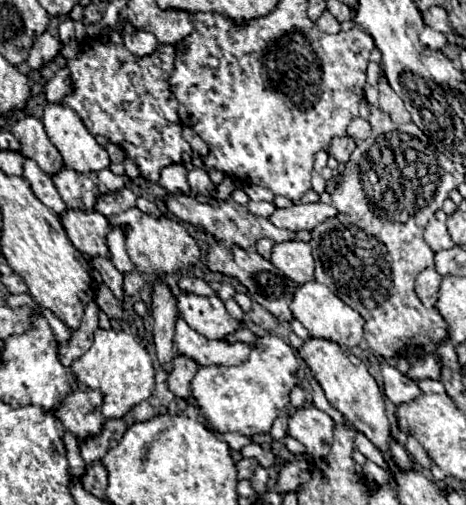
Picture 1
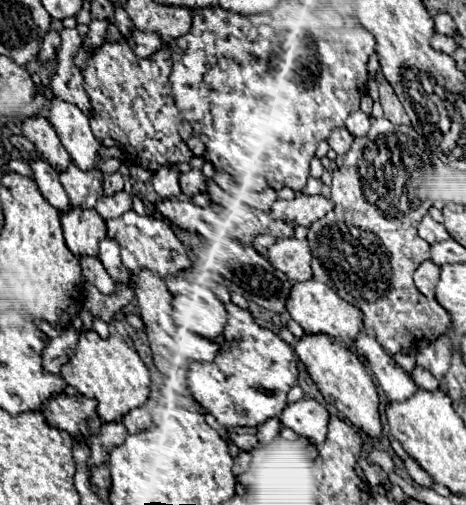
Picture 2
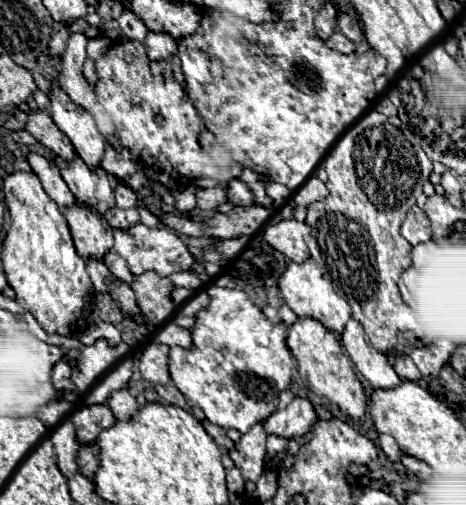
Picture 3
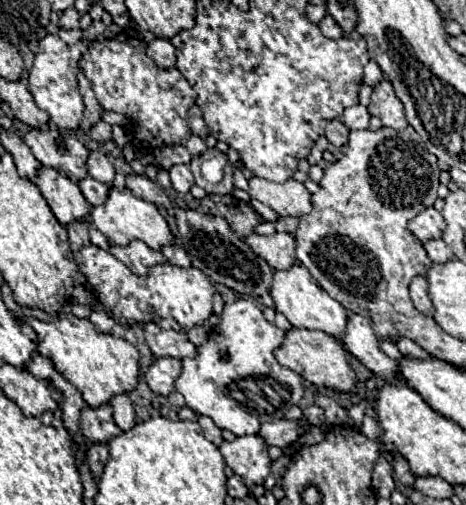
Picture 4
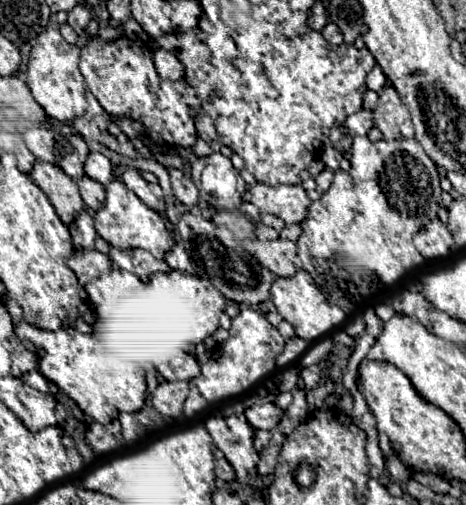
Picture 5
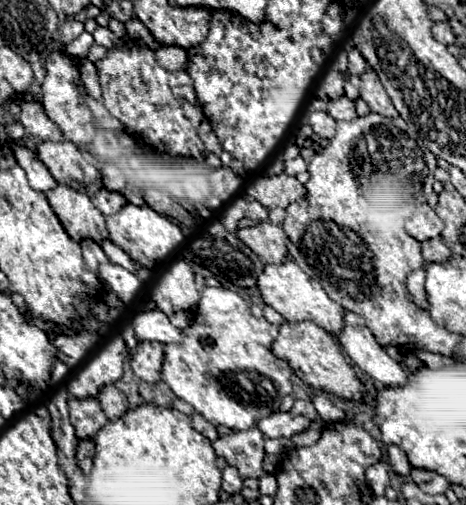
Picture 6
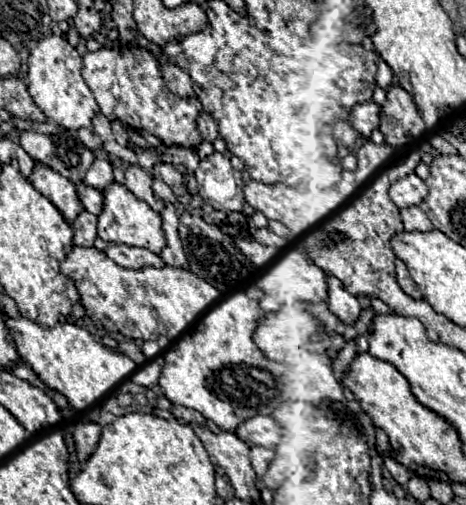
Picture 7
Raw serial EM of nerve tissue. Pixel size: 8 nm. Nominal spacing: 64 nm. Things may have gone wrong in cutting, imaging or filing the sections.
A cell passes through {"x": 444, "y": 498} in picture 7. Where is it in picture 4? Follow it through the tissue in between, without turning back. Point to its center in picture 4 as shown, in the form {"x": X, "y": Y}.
{"x": 434, "y": 488}

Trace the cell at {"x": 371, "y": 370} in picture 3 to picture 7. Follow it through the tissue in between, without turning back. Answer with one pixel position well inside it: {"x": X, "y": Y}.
{"x": 342, "y": 303}

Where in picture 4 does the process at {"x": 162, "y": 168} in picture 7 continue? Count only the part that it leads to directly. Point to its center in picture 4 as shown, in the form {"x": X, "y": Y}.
{"x": 180, "y": 175}

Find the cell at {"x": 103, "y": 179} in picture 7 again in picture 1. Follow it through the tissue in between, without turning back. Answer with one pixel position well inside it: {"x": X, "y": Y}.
{"x": 109, "y": 182}

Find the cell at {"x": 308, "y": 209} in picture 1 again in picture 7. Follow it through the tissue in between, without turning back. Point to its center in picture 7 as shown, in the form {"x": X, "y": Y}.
{"x": 280, "y": 202}

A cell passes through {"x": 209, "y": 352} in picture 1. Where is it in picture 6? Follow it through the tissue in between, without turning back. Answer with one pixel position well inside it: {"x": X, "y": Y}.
{"x": 154, "y": 326}

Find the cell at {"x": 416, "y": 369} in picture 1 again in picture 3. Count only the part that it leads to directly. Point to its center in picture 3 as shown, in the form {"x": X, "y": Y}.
{"x": 429, "y": 360}

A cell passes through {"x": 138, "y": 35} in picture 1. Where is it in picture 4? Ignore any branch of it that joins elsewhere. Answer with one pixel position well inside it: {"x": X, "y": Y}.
{"x": 161, "y": 52}

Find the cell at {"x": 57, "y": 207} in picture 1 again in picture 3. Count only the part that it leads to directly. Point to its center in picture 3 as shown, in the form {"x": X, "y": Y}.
{"x": 51, "y": 180}

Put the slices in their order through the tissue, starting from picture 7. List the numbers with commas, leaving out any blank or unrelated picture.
7, 5, 4, 6, 3, 2, 1

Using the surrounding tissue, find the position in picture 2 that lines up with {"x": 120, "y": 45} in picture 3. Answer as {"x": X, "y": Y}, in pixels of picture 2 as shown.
{"x": 113, "y": 43}

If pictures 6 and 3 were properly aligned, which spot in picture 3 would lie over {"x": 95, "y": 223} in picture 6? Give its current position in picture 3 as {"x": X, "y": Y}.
{"x": 101, "y": 233}

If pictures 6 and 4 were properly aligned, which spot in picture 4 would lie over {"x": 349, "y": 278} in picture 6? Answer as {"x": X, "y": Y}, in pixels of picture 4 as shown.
{"x": 359, "y": 286}

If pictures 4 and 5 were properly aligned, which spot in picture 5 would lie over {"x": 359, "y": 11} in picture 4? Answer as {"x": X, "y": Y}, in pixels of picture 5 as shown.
{"x": 362, "y": 18}

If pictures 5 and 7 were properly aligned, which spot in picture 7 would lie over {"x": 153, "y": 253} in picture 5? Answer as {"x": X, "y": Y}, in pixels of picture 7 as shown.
{"x": 153, "y": 255}

